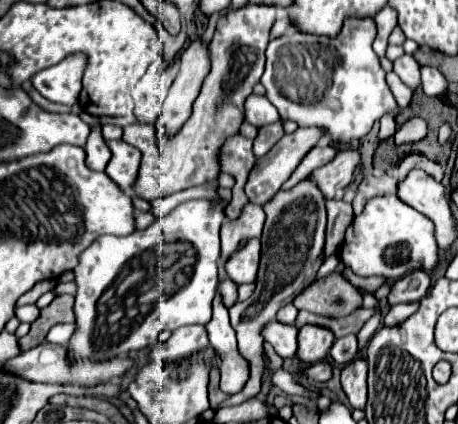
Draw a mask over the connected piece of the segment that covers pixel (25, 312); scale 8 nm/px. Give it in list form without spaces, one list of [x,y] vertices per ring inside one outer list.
[[[26,305],[26,307],[16,307],[16,317],[24,323],[32,323],[40,315],[40,309],[36,305]]]

